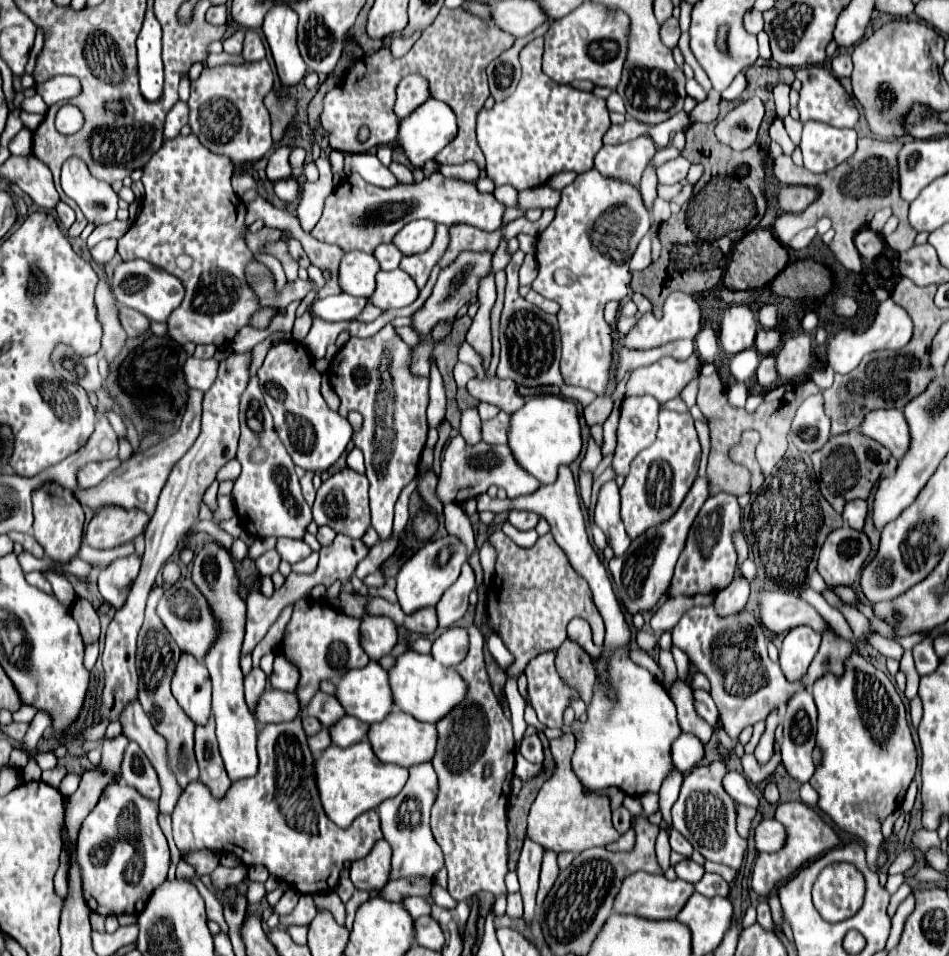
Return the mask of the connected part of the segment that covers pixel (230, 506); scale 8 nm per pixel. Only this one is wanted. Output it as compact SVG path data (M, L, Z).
M218 495L216 497L216 503L218 503L218 509L214 511L214 523L220 525L222 521L234 517L234 499L232 495Z

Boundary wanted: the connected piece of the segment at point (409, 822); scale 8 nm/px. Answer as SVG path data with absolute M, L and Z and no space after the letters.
M420 763L408 769L410 777L404 789L390 799L384 799L378 807L378 815L382 821L384 839L392 845L392 873L390 879L410 877L410 875L426 875L432 877L438 869L444 867L444 857L440 845L434 841L430 831L430 807L436 799L438 779L432 771L430 763Z

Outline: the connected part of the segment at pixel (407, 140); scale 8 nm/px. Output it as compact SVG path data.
M436 99L424 101L420 107L416 107L408 117L398 119L398 147L404 151L406 159L422 169L426 161L434 159L440 149L444 149L452 139L456 137L456 115L452 115L452 109L446 103L440 103Z

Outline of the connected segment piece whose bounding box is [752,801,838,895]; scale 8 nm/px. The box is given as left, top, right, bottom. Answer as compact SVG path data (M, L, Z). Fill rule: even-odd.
M802 801L778 803L776 819L786 827L786 843L776 853L760 853L758 855L758 859L754 863L754 871L752 871L752 887L758 895L768 895L780 883L788 881L800 867L804 867L806 863L812 863L818 855L824 855L834 845L838 845L836 831L830 825L826 825L818 817L818 813L812 811L808 805L804 805Z

